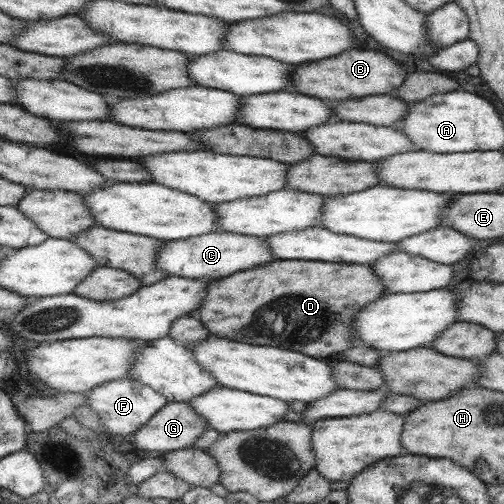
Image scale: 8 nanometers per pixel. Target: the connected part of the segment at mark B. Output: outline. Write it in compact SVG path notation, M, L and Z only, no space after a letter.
M347 49L337 57L329 57L320 61L295 65L291 84L299 94L313 96L328 102L357 99L373 95L387 95L389 90L401 87L405 80L405 72L387 56L373 52L372 49Z

